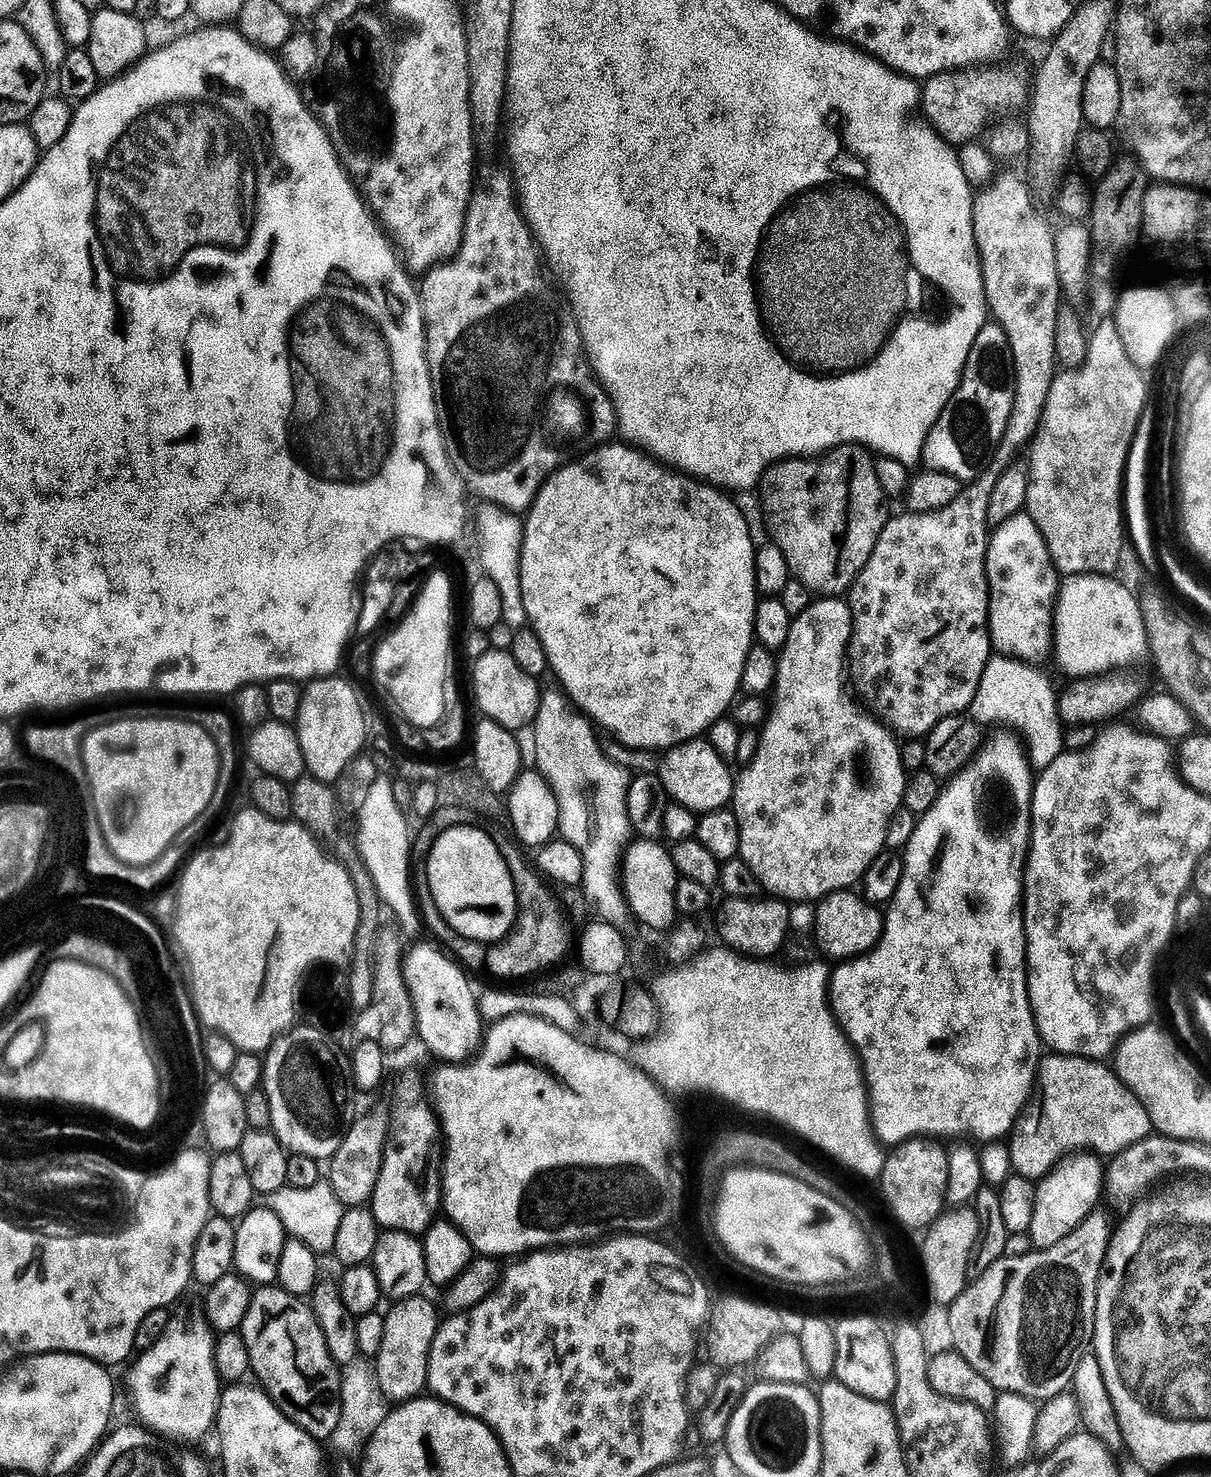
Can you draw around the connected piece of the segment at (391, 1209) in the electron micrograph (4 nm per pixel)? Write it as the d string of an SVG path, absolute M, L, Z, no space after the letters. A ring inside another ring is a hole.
M388 1140L384 1147L384 1165L370 1201L370 1211L381 1229L423 1234L437 1223L444 1198L443 1171L428 1172L434 1148L422 1143L407 1143L397 1149Z

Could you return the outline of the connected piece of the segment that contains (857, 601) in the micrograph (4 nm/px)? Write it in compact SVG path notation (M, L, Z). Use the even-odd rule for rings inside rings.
M985 471L967 485L967 494L940 511L896 516L885 523L870 562L847 593L852 607L852 641L846 672L850 684L869 704L871 715L897 737L927 737L938 722L967 713L978 694L982 674L994 655L988 629L988 511L997 473Z

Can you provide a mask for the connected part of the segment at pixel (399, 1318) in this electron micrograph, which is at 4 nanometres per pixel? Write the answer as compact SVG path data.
M427 1295L411 1296L409 1300L397 1300L384 1316L384 1341L375 1366L380 1389L392 1402L407 1402L417 1399L420 1391L428 1388L428 1363L430 1350L440 1329L442 1316L427 1300Z

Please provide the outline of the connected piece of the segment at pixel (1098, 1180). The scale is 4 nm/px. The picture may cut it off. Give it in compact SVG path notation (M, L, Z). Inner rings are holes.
M1071 1154L1036 1184L1036 1205L1030 1231L1037 1249L1049 1248L1070 1234L1090 1213L1097 1211L1100 1195L1106 1192L1106 1164L1096 1154Z

